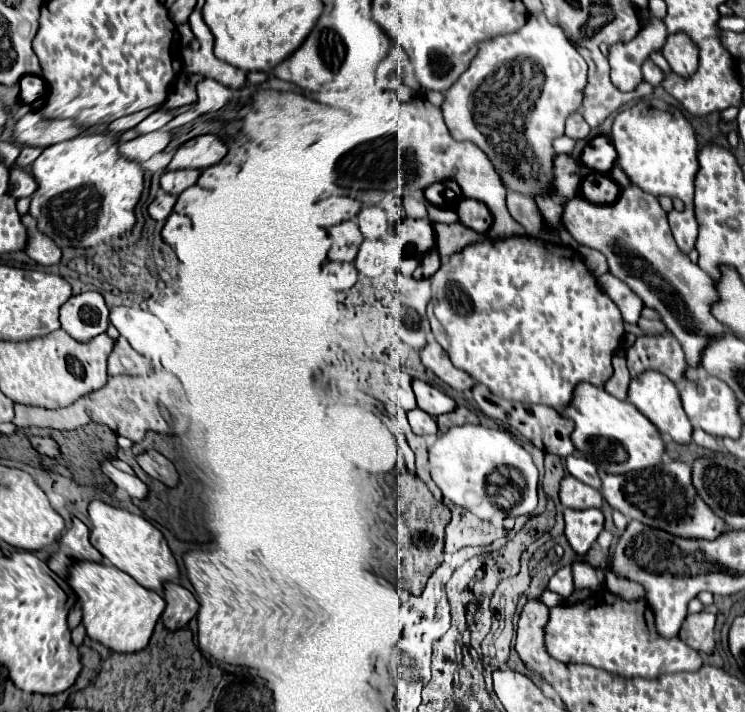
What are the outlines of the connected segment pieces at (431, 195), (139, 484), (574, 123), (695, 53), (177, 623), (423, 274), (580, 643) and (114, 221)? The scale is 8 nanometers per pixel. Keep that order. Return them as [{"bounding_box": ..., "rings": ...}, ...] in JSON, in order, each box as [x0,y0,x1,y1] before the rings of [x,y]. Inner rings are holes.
[{"bounding_box":[425,180,463,208],"rings":[[[453,180],[435,182],[429,188],[425,188],[425,198],[441,208],[455,208],[457,202],[463,198],[461,188]]]},{"bounding_box":[103,462,149,500],"rings":[[[103,462],[103,472],[115,482],[117,488],[127,490],[129,496],[139,498],[139,500],[143,500],[143,498],[149,496],[149,486],[143,480],[139,480],[137,476],[131,476],[131,474],[125,474],[125,472],[117,470],[111,462]]]},{"bounding_box":[565,112,589,140],"rings":[[[573,112],[569,114],[567,118],[567,124],[565,124],[565,134],[573,140],[583,140],[587,134],[589,134],[589,124],[585,124],[585,118],[581,116],[581,112]]]},{"bounding_box":[661,32,699,78],"rings":[[[685,32],[669,34],[665,46],[661,48],[661,54],[669,62],[675,74],[683,78],[689,78],[691,74],[695,74],[699,64],[699,48]]]},{"bounding_box":[161,584,199,630],"rings":[[[165,584],[163,596],[167,602],[167,608],[161,616],[161,620],[165,622],[165,628],[169,628],[169,630],[185,628],[189,624],[189,620],[197,616],[199,602],[193,596],[193,592],[189,592],[181,584]]]},{"bounding_box":[415,250,439,278],"rings":[[[429,250],[423,258],[421,258],[421,268],[415,272],[415,278],[429,278],[433,276],[433,272],[437,272],[439,268],[439,252],[437,250]]]},{"bounding_box":[545,588,703,678],"rings":[[[607,588],[597,590],[579,604],[551,608],[545,626],[545,648],[559,662],[591,664],[623,678],[655,678],[681,670],[693,672],[703,666],[699,652],[681,642],[679,636],[663,638],[657,632],[653,610],[645,598],[629,602]]]},{"bounding_box":[29,134,145,248],"rings":[[[83,134],[43,150],[43,154],[33,162],[31,174],[37,182],[37,190],[31,196],[29,214],[37,220],[39,232],[49,236],[59,248],[93,248],[105,240],[125,238],[137,218],[135,206],[143,192],[145,172],[137,162],[127,160],[119,154],[119,140],[113,134]]]}]

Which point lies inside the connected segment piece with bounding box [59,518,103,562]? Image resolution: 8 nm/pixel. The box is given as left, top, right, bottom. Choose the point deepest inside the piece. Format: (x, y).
(75, 543)

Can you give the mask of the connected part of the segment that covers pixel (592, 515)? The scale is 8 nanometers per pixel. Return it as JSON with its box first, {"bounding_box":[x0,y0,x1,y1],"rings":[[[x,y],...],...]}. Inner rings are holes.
{"bounding_box":[565,508,603,556],"rings":[[[565,508],[565,536],[571,548],[583,556],[603,530],[601,510],[569,510]]]}

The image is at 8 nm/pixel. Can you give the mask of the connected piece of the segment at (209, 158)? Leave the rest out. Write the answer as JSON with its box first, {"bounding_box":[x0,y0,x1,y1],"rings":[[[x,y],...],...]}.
{"bounding_box":[167,136,227,170],"rings":[[[197,136],[185,142],[177,154],[173,156],[167,170],[181,170],[181,168],[209,168],[221,162],[227,154],[227,146],[219,136]]]}

